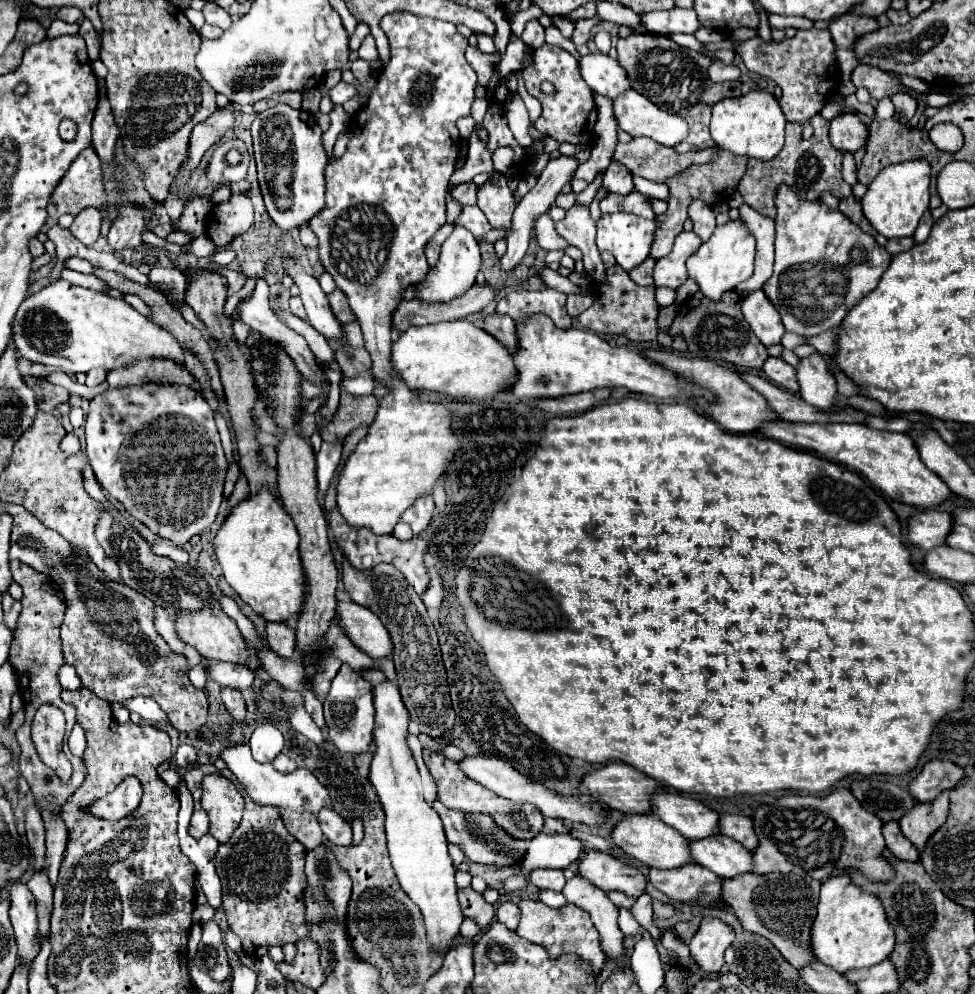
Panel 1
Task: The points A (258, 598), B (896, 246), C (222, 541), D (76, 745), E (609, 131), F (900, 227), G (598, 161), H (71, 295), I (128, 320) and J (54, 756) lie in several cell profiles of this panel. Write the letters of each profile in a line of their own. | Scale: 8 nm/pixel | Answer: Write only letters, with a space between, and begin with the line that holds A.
A C
B
D
E G
F
H I
J

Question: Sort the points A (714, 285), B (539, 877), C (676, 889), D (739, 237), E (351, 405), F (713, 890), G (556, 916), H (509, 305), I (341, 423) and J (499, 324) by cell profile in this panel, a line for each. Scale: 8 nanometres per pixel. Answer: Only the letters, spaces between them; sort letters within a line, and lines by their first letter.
A D
B
C F
E I
G
H
J

